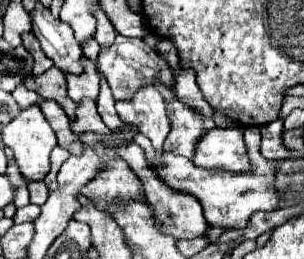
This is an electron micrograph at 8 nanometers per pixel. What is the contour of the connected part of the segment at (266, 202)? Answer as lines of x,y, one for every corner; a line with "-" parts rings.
247,126
244,129
244,141
247,147
248,156
253,164
253,172
249,174
229,174
229,172
221,172
221,170
205,170
195,166
191,160
187,160
185,156
179,156
175,152
155,152
155,148
151,146
151,142
137,134
133,138
135,144
139,144
145,154
147,160
153,164
163,164
161,168
157,168
159,176
165,180
167,186
179,190
179,192
187,192
193,194
203,210
205,210
205,218
211,226
219,226
219,228
245,228
245,224
249,222
251,214
257,210
275,210
279,204
279,196
273,188
273,166
277,162
266,160
259,152
259,144
261,143
261,133
258,126

